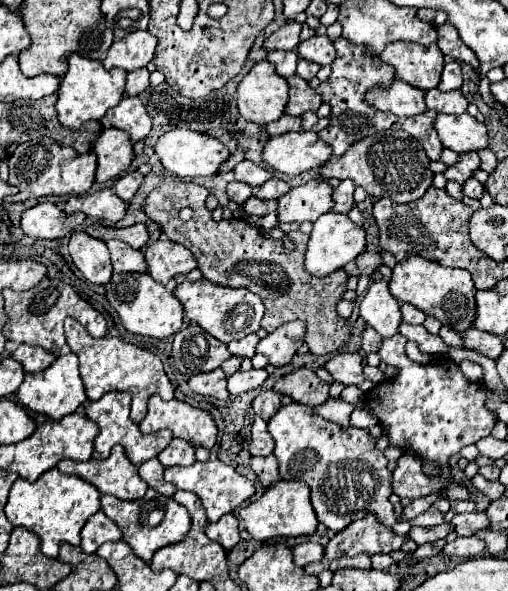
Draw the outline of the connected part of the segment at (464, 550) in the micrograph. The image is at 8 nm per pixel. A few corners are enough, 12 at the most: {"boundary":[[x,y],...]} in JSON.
{"boundary":[[476,535],[446,543],[442,553],[462,559],[484,553],[484,541]]}

